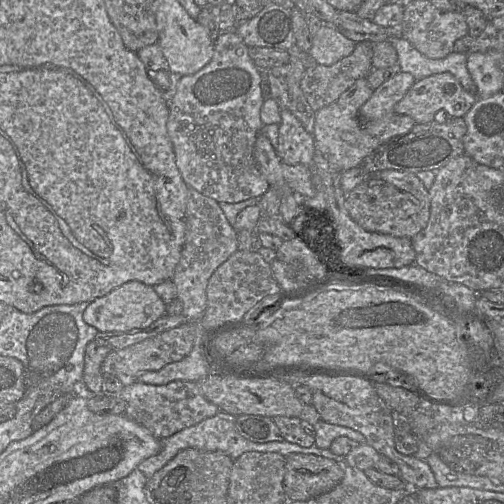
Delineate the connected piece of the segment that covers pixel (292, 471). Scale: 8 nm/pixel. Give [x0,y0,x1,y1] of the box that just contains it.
[284,454,344,501]

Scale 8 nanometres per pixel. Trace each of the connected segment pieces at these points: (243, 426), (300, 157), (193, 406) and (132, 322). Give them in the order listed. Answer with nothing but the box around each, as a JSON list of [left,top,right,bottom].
[[236,414,284,442],[275,109,315,166],[118,380,220,440],[83,280,166,332]]

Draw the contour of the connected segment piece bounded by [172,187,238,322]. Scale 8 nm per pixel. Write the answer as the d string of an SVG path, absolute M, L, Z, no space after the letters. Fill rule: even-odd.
M188 187L184 244L172 277L187 322L197 322L202 318L207 307L206 289L211 275L237 250L237 231L227 221L219 203Z

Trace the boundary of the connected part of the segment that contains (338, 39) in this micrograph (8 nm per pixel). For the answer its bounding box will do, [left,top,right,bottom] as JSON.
[309,24,356,66]

